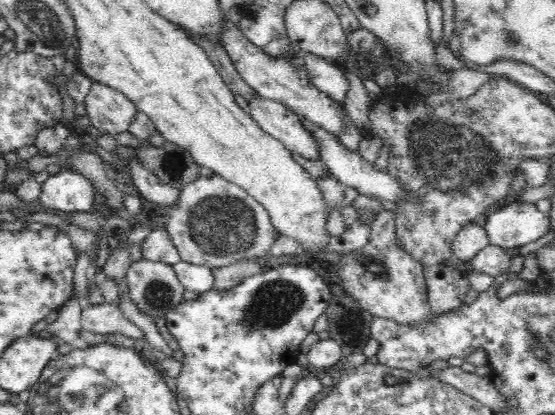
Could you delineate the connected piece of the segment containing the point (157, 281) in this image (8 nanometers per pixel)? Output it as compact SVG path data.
M142 257L128 266L126 279L135 303L152 319L165 317L184 300L185 286L165 262Z

